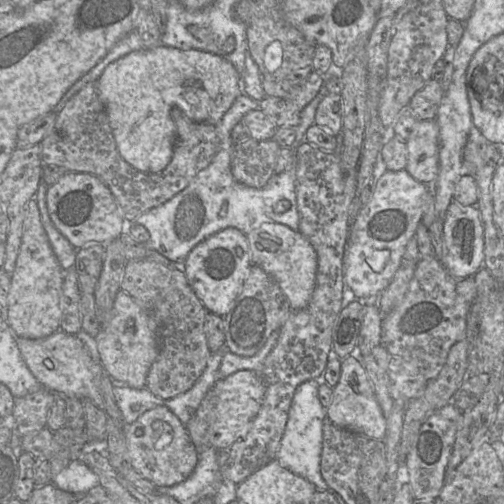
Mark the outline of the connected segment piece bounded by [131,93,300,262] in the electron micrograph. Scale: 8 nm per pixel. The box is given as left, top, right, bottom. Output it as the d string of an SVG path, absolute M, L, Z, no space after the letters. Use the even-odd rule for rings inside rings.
M241 93L215 125L219 143L210 164L202 169L184 190L131 221L143 225L148 230L149 247L173 262L184 262L195 245L227 227L236 228L245 235L265 222L280 223L294 231L298 230L300 219L295 194L294 149L290 167L280 174L273 174L262 188L240 184L231 173L231 131L247 112L257 108L257 101Z

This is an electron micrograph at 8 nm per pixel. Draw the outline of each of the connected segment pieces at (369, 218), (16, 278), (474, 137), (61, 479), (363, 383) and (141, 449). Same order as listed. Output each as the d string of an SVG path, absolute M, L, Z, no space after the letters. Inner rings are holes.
M405 169L386 170L376 181L373 195L349 227L343 257L344 285L360 299L377 299L399 268L408 241L415 236L426 208L430 187L415 180Z
M30 199L25 208L21 245L8 293L7 323L17 337L39 339L60 329L64 272L41 223L37 201Z
M473 130L463 151L464 174L471 174L474 177L475 170L479 170L487 161L498 159L496 145L488 141L478 130Z
M72 460L69 465L59 472L52 483L61 490L77 497L101 488L98 476L82 461Z
M348 355L341 360L340 377L332 389L332 399L325 410L326 417L334 425L363 434L372 439L384 439L387 429L387 418L377 402L373 386L361 359Z
M159 405L146 411L131 424L124 424L124 434L130 465L156 487L169 487L186 480L197 465L198 452L186 430L185 424L164 405ZM156 420L167 422L173 431L171 442L162 448L156 445L157 440L160 438L160 433L153 428L153 423ZM138 428L144 429L142 436L136 435Z

